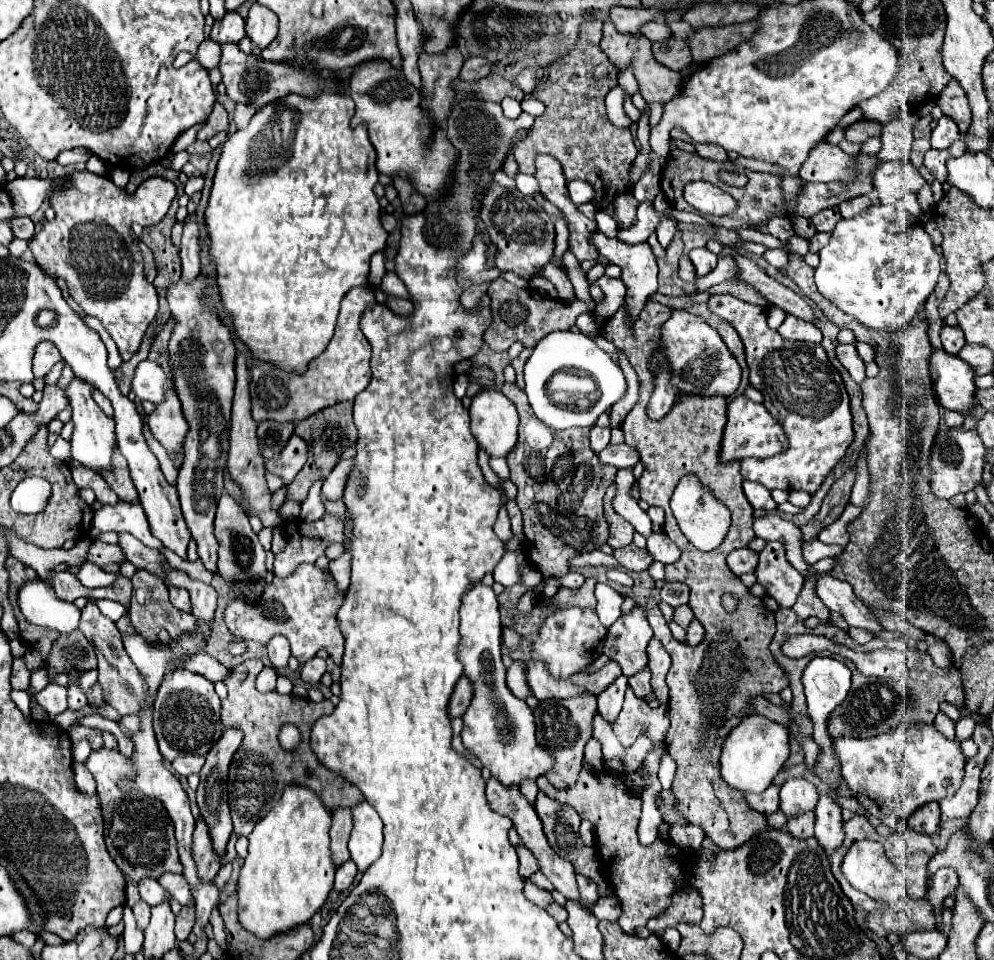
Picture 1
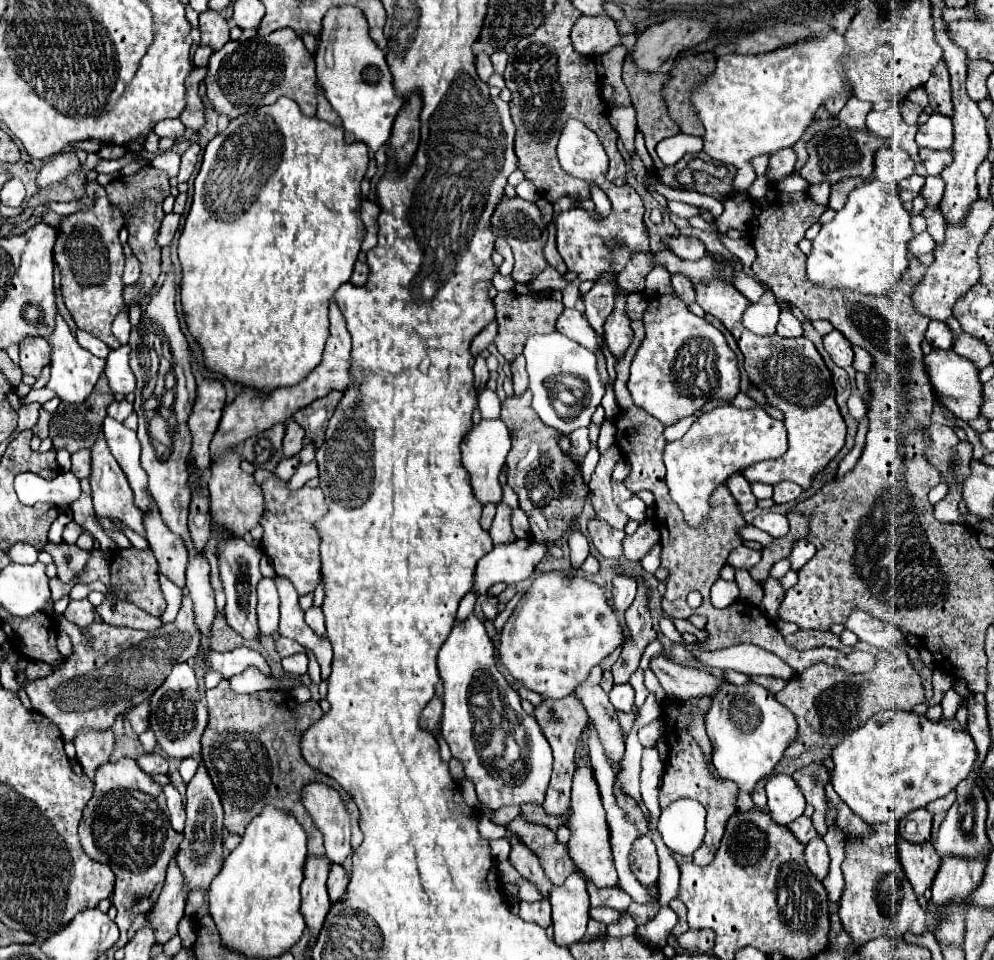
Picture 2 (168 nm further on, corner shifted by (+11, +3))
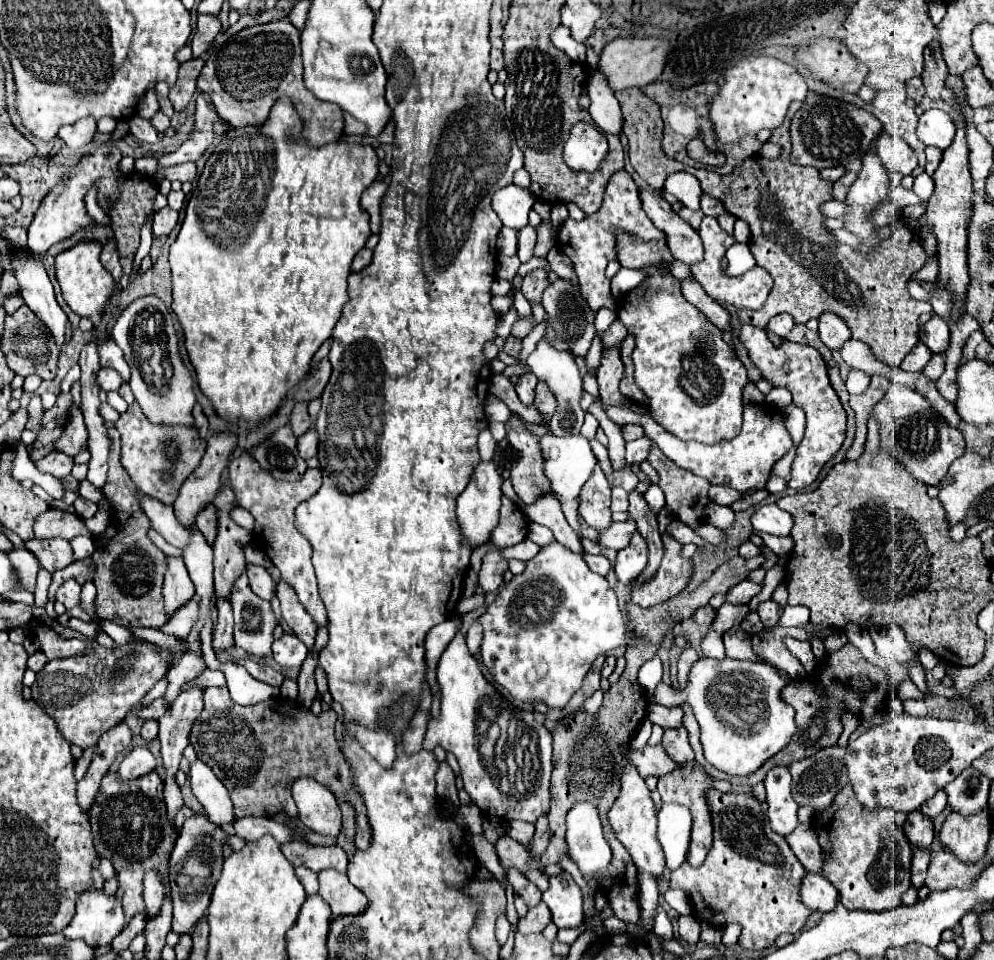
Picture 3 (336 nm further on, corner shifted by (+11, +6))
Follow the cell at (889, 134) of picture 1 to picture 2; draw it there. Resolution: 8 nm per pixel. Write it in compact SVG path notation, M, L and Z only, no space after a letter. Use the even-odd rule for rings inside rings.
M891 105L885 111L871 111L867 115L867 129L869 133L881 137L885 143L889 143L889 139L893 137L895 129L901 123L901 113L899 113L899 105Z

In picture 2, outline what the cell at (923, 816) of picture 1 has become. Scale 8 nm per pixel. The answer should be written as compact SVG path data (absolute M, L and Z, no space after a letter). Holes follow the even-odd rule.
M921 807L911 811L903 821L899 821L899 835L909 843L925 843L931 835L931 813Z

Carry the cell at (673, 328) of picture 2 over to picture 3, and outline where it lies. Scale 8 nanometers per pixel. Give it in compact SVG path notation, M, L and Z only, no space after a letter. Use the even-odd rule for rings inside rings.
M667 262L641 268L647 274L645 280L617 300L617 318L635 338L635 384L649 398L649 416L679 440L697 440L709 444L731 440L739 434L743 422L741 398L743 386L747 384L747 370L737 354L723 342L723 332L713 326L703 312L695 310L695 306L685 300L681 282L665 272L665 268L669 268Z

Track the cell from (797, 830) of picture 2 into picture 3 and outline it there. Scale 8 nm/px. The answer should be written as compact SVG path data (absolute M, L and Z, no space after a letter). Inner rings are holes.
M799 824L795 832L789 834L785 840L807 872L819 872L823 860L819 858L819 842L817 834L811 830L811 824Z

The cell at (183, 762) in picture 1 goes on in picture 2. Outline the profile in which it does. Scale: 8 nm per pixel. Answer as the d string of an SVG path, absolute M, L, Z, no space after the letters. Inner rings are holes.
M145 753L143 757L137 759L139 767L147 773L167 773L169 771L169 763L165 757L161 757L159 753Z

